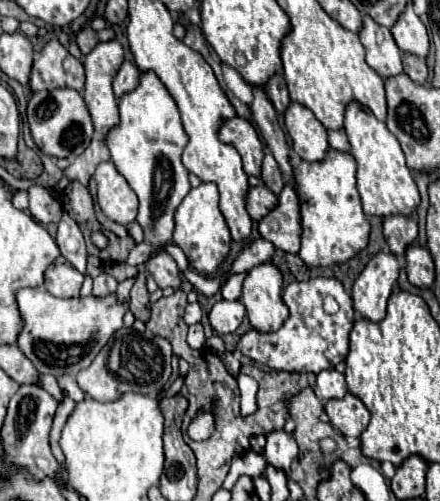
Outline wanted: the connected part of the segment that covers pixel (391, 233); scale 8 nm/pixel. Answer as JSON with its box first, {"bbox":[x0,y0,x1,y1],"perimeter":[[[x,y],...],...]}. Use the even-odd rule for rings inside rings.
{"bbox":[384,215,418,255],"perimeter":[[[392,215],[384,219],[384,237],[394,255],[404,255],[410,245],[416,243],[418,239],[418,227],[414,217],[402,217],[402,215]]]}

